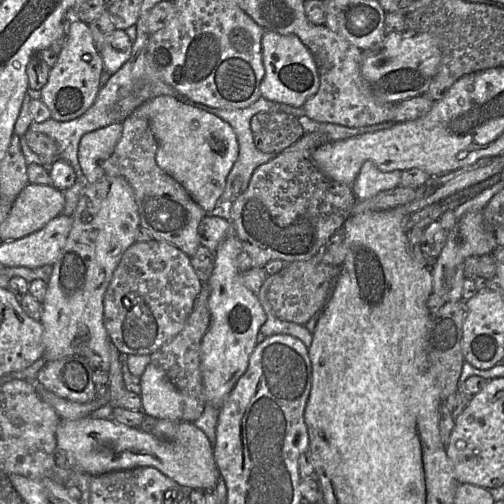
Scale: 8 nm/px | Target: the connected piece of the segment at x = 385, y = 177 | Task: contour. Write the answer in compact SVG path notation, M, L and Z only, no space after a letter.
M371 161L363 163L352 189L357 200L366 200L378 193L399 186L402 171L383 172Z

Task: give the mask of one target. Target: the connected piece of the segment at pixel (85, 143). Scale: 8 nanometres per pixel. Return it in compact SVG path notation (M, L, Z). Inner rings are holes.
M115 123L82 137L78 158L87 183L95 183L104 176L103 163L112 155L121 134L122 124Z

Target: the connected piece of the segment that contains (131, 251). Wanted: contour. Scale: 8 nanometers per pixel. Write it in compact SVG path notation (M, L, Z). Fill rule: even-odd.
M135 242L122 255L104 295L103 321L122 354L151 355L185 326L202 289L190 257L168 242Z

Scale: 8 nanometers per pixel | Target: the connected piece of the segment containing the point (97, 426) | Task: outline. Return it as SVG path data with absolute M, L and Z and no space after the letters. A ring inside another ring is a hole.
M87 416L78 420L62 420L56 430L57 447L55 461L58 468L76 472L86 472L92 476L137 467L154 467L179 485L201 491L212 491L220 480L215 463L213 445L202 430L191 422L178 422L177 433L171 440L161 439L150 431L129 427L112 418L101 419Z

